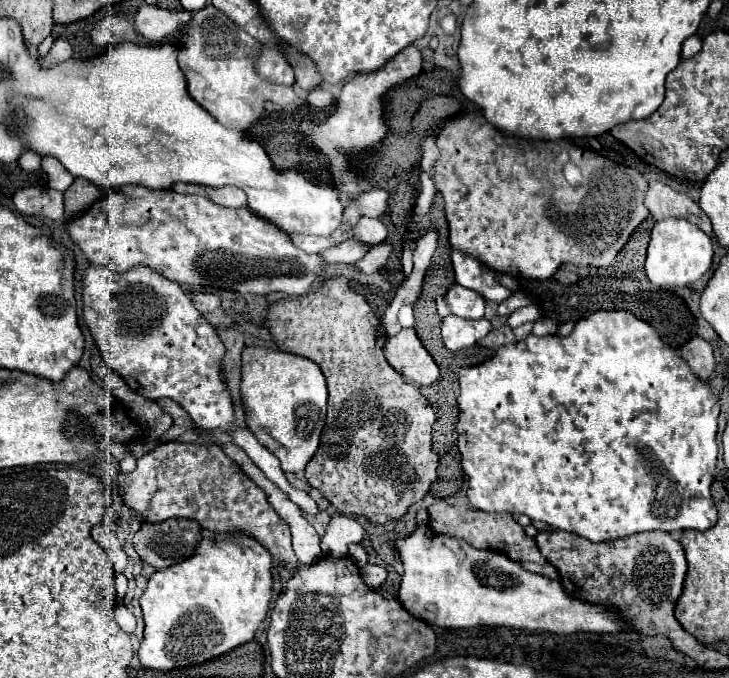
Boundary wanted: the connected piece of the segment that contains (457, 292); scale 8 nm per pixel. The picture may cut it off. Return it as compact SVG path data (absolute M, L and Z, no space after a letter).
M452 284L446 294L452 314L462 318L482 318L484 316L484 298L474 290L464 290L460 284Z

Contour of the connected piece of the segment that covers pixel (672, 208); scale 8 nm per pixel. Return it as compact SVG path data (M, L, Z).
M650 182L648 184L648 192L646 192L646 198L644 198L644 204L650 210L654 220L664 220L664 218L670 218L670 216L686 218L688 222L700 226L708 236L712 236L710 220L700 210L700 206L692 198L688 198L686 194L674 192L664 182Z

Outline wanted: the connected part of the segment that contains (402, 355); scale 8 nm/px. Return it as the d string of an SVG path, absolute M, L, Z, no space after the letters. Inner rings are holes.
M406 328L400 334L386 340L384 354L388 364L402 376L414 380L420 386L430 386L438 380L440 368L428 350L422 346L414 328Z

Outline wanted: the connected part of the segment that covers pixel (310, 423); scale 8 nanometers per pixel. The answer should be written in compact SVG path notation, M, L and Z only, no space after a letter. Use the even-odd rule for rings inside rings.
M248 346L242 352L242 386L240 398L246 408L246 426L254 432L264 448L268 448L282 464L284 472L300 472L318 450L320 432L326 418L326 380L322 370L308 358L282 350ZM268 432L270 436L258 436ZM274 440L278 450L274 452Z

